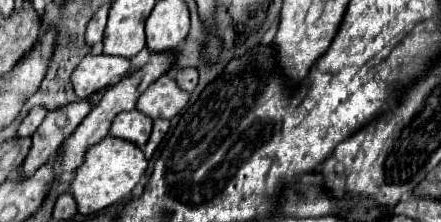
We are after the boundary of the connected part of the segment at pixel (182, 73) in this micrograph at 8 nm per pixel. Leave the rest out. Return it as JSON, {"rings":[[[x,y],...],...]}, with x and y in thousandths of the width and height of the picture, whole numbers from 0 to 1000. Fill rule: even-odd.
{"rings":[[[415,302],[397,329],[397,365],[401,383],[415,401],[415,410],[438,410],[442,383],[447,383],[447,347],[451,347],[451,320],[447,302]]]}

